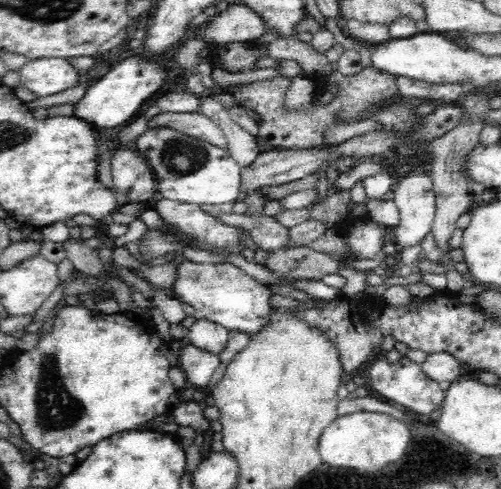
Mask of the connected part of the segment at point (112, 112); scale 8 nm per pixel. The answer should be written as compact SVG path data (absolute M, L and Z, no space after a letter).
M142 56L126 58L112 67L74 103L74 115L96 128L112 132L139 114L138 110L168 82L166 66Z

